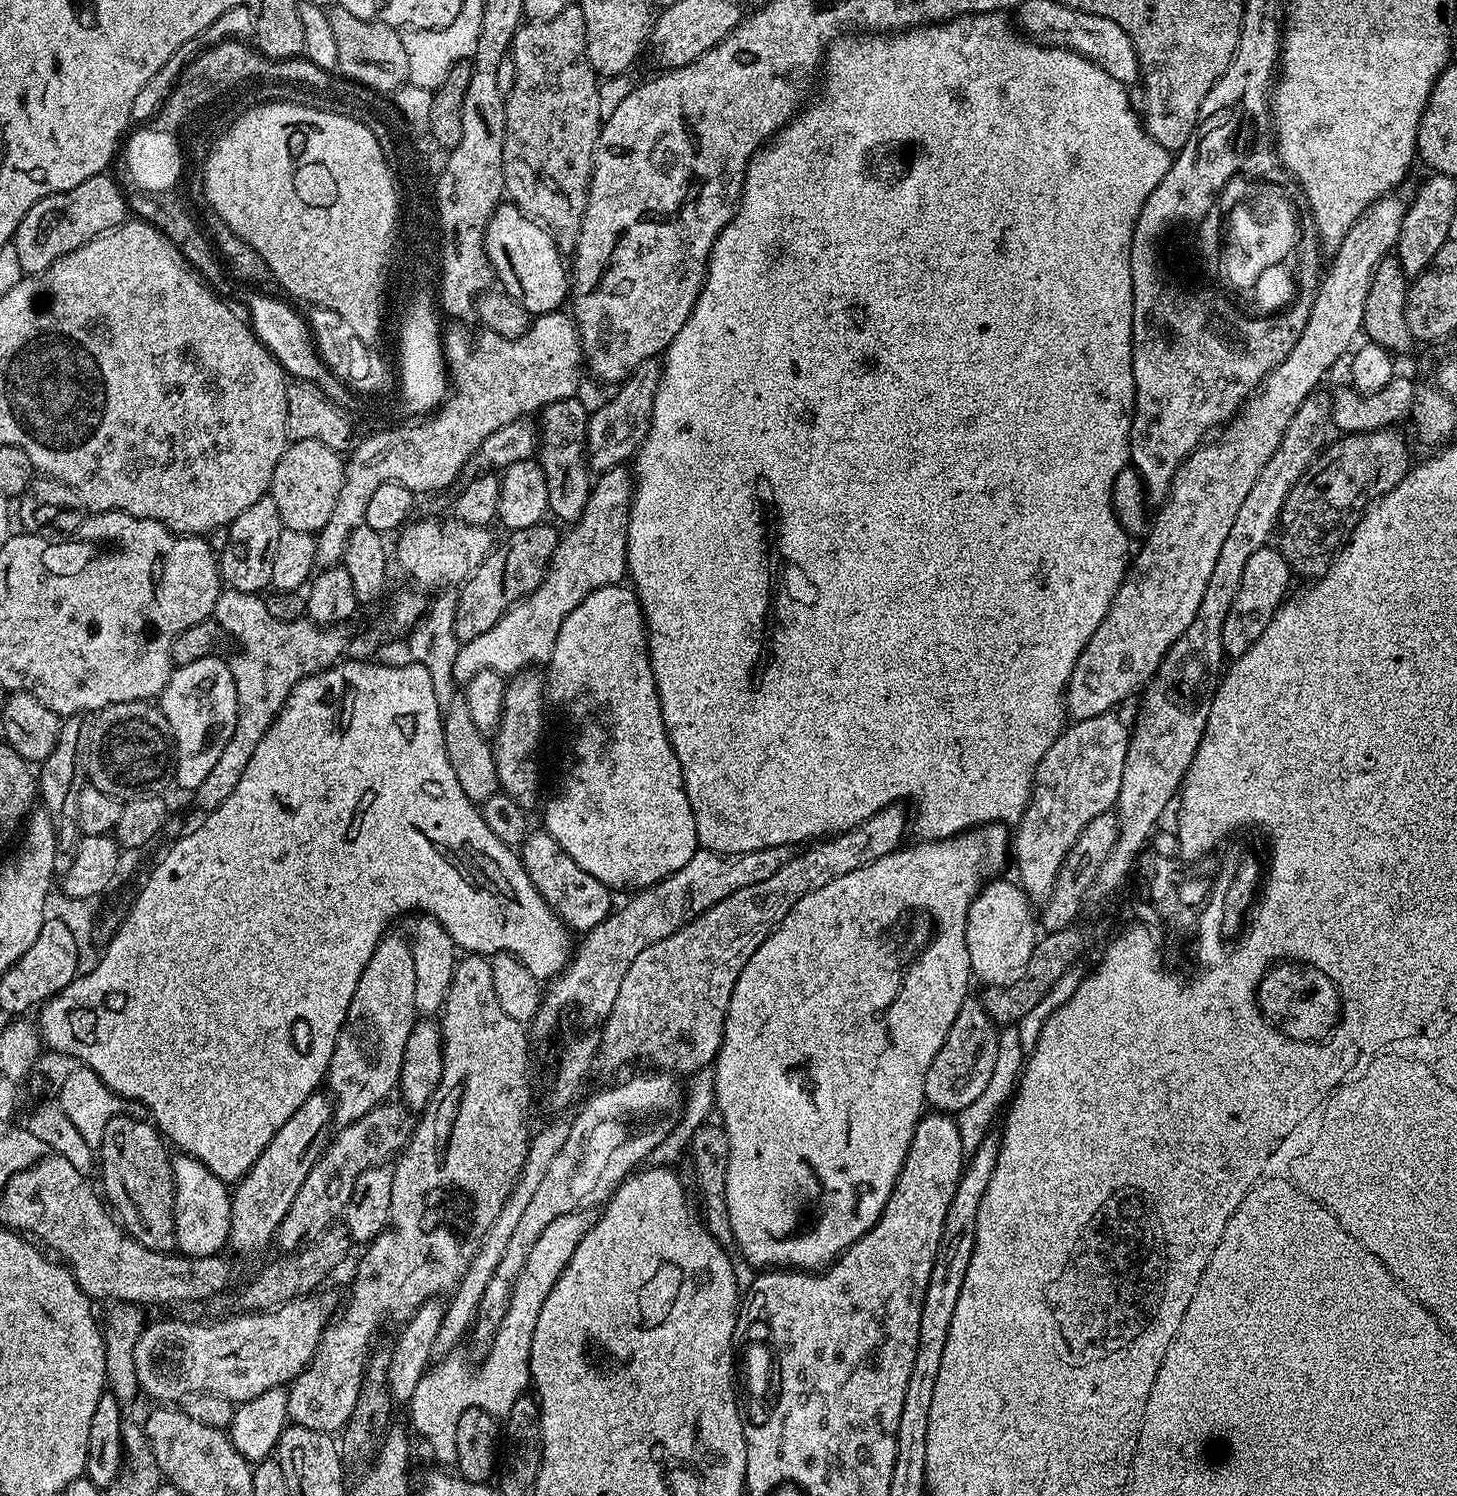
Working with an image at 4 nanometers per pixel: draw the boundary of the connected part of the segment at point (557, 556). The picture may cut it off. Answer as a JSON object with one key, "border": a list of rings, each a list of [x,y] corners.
{"border":[[[627,467],[611,468],[609,472],[601,472],[595,477],[592,493],[582,512],[582,518],[571,525],[560,538],[560,544],[554,550],[552,561],[548,563],[548,573],[544,581],[526,597],[526,602],[517,602],[504,613],[486,634],[478,634],[478,638],[463,641],[457,650],[454,660],[453,678],[456,682],[467,682],[482,670],[489,668],[508,678],[513,674],[543,665],[552,657],[554,642],[558,638],[558,630],[562,630],[562,622],[566,622],[566,614],[582,602],[594,590],[602,586],[616,586],[625,579],[628,570],[628,519],[632,509],[634,480]]]}

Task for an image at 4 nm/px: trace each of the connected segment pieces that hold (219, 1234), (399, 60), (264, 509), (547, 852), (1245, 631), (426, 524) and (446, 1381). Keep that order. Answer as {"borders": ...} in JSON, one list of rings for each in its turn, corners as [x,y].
{"borders":[[[[177,1155],[172,1161],[176,1187],[176,1248],[186,1256],[214,1256],[225,1251],[230,1234],[232,1198],[229,1185],[219,1180],[201,1160]]],[[[339,4],[333,5],[327,13],[337,43],[337,69],[345,79],[353,84],[363,84],[376,94],[394,94],[403,84],[409,83],[409,59],[397,29],[389,24],[379,24],[376,20],[358,18]]],[[[271,495],[262,497],[254,502],[254,506],[242,510],[242,514],[238,514],[238,518],[234,518],[234,522],[228,525],[228,541],[225,542],[224,549],[219,549],[218,552],[221,581],[228,588],[239,592],[263,593],[263,588],[267,589],[272,582],[276,547],[283,531],[285,527],[280,521],[278,506],[274,506]]],[[[543,830],[529,831],[524,843],[519,845],[518,855],[526,874],[530,874],[530,882],[538,890],[540,897],[552,908],[552,913],[560,919],[573,933],[583,934],[598,926],[607,916],[612,915],[613,889],[608,888],[594,874],[586,874],[550,833]]],[[[1265,546],[1250,554],[1242,570],[1242,586],[1238,586],[1234,606],[1230,606],[1230,614],[1226,614],[1226,622],[1222,626],[1225,657],[1235,658],[1246,654],[1246,650],[1250,650],[1250,646],[1262,638],[1262,630],[1266,630],[1270,618],[1289,595],[1288,576],[1290,569],[1279,547]]],[[[449,518],[448,521],[443,524],[440,520],[420,520],[415,524],[415,522],[409,523],[407,527],[403,529],[399,533],[400,541],[396,544],[396,556],[394,552],[394,560],[396,563],[396,560],[398,563],[400,563],[400,568],[402,571],[405,572],[406,575],[409,576],[410,579],[413,580],[414,583],[417,584],[420,588],[425,588],[426,591],[430,592],[429,594],[436,594],[440,592],[441,589],[455,589],[457,586],[464,583],[465,580],[468,579],[469,576],[471,576],[473,570],[478,567],[480,563],[484,561],[484,559],[487,558],[489,552],[493,551],[494,543],[492,544],[492,536],[491,531],[489,531],[488,528],[479,528],[478,526],[470,526],[469,524],[462,524],[459,520],[455,518]]],[[[581,1210],[554,1218],[546,1230],[534,1242],[530,1258],[522,1274],[518,1274],[512,1296],[508,1300],[508,1309],[500,1323],[496,1337],[492,1339],[492,1348],[483,1357],[481,1368],[471,1368],[464,1360],[444,1360],[433,1363],[418,1382],[412,1399],[407,1401],[408,1416],[412,1419],[411,1431],[421,1436],[432,1447],[432,1452],[440,1460],[451,1461],[455,1446],[455,1430],[463,1412],[468,1408],[480,1408],[497,1418],[506,1418],[514,1402],[525,1395],[532,1379],[530,1354],[534,1342],[534,1326],[538,1326],[538,1314],[542,1314],[542,1302],[554,1290],[554,1282],[566,1270],[578,1242],[590,1227],[589,1213]]]]}

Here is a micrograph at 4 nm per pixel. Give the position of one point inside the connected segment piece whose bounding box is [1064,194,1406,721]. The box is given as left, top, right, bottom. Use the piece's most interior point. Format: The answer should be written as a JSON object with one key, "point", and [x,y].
{"point":[1162,588]}

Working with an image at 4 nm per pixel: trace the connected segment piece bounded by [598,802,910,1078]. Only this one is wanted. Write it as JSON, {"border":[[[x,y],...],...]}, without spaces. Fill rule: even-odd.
{"border":[[[900,802],[888,804],[870,814],[870,818],[858,826],[800,850],[805,852],[797,851],[790,862],[786,862],[786,866],[782,866],[782,870],[777,870],[771,878],[755,886],[745,886],[743,890],[734,890],[734,894],[722,898],[722,902],[710,906],[698,918],[670,934],[670,938],[662,938],[662,942],[654,942],[654,946],[646,946],[646,950],[634,958],[630,970],[626,970],[626,978],[622,978],[622,986],[618,986],[618,998],[610,1014],[602,1021],[604,1033],[598,1036],[598,1052],[602,1060],[604,1056],[605,1062],[612,1068],[632,1064],[635,1060],[645,1060],[648,1063],[645,1065],[653,1069],[679,1074],[684,1078],[690,1077],[693,1072],[703,1073],[707,1064],[709,1067],[715,1061],[720,1049],[730,994],[750,954],[762,946],[762,942],[803,896],[826,886],[826,882],[834,882],[834,878],[842,878],[842,874],[850,874],[850,870],[878,862],[878,858],[886,858],[886,854],[901,847],[904,827],[910,824],[909,813],[908,816],[904,813],[904,807]]]}

